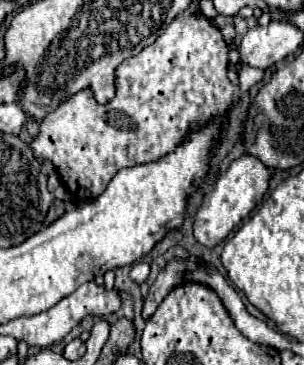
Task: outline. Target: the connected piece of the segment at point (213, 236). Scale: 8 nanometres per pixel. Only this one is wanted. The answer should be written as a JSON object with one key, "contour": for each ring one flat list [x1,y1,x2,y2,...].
{"contour":[[242,155,240,159,236,159,228,171,224,175,218,177,218,181,214,183,212,191,206,193,196,217,194,217,194,237,200,245,204,247,216,247,220,241,224,241,228,237,228,233,240,225,240,221,256,207,258,201,262,201,266,189,268,189,268,179,270,173,268,169,250,155]]}

